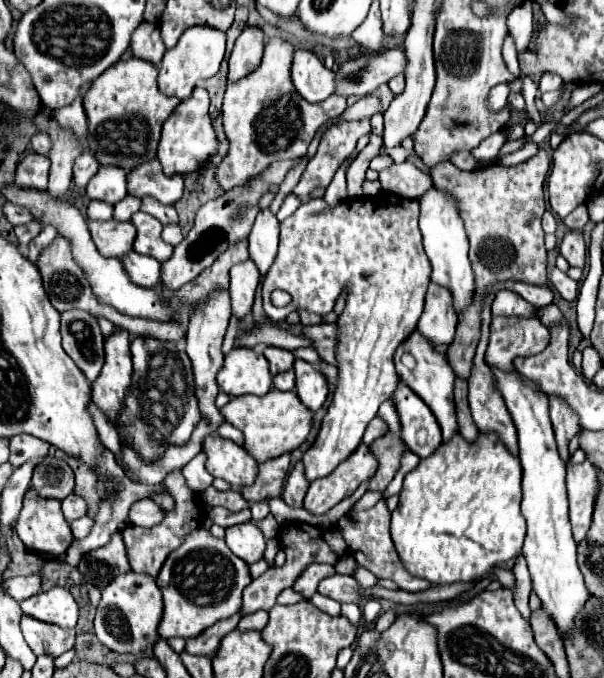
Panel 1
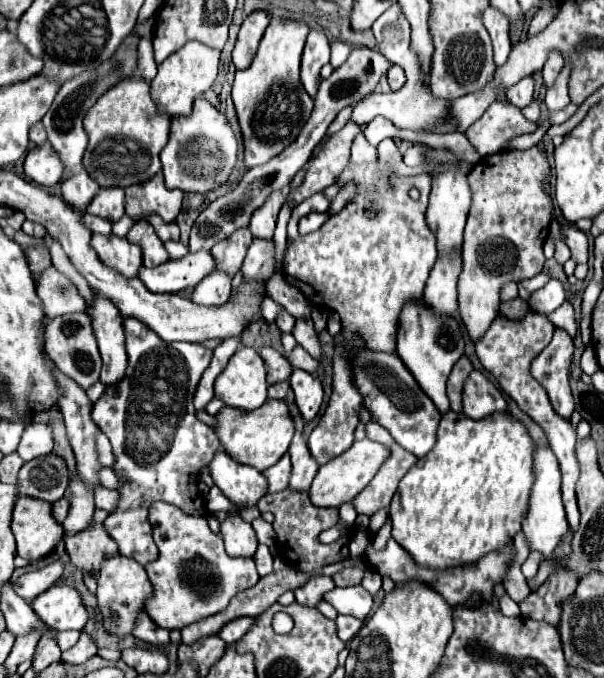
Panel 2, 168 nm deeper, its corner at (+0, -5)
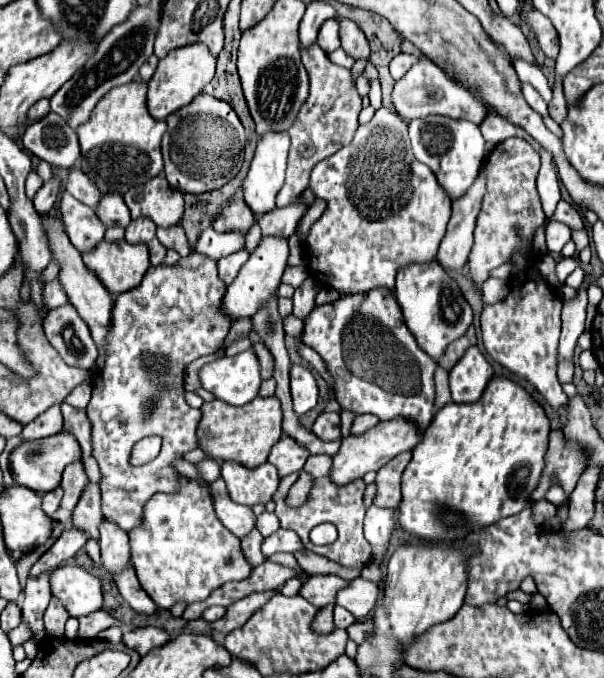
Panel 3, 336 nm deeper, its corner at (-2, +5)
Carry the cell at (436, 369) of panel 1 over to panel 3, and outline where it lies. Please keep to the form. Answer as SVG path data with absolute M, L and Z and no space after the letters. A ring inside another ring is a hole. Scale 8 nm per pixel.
M430 262L426 264L426 268L422 268L420 264L402 268L402 272L398 272L394 296L402 308L408 330L414 334L418 346L434 362L440 362L448 344L462 338L472 324L472 308L464 300L458 284L446 274L446 270L438 262Z

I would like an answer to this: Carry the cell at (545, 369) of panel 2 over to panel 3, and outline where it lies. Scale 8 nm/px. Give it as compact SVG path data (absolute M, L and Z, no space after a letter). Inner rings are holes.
M578 294L572 302L562 308L562 336L558 344L558 360L572 360L578 336L584 332L586 320L586 296Z

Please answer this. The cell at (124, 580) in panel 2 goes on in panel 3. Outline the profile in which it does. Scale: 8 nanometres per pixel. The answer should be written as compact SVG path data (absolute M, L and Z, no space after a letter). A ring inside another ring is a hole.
M102 520L98 542L102 550L102 566L106 568L106 572L110 572L110 576L124 572L128 564L132 564L128 534L122 532L116 524Z

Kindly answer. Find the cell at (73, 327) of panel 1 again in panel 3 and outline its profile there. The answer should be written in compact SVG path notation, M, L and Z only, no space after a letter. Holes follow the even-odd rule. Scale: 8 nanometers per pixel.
M72 304L50 310L46 320L42 320L42 326L46 328L48 342L56 348L66 364L84 370L90 370L96 364L96 344L86 322L80 318Z

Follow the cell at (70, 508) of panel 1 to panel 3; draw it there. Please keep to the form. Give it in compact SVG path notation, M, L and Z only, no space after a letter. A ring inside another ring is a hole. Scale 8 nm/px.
M56 488L54 492L46 492L44 496L42 496L42 510L48 514L48 516L52 516L56 510L58 510L58 506L60 506L60 502L62 502L62 488Z

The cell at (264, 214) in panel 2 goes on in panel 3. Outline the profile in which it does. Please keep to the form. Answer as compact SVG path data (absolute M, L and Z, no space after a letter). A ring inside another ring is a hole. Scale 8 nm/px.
M270 134L258 142L252 166L242 184L244 200L258 216L270 212L276 206L276 194L284 184L288 148L288 134Z

